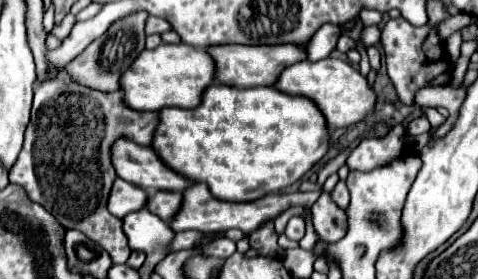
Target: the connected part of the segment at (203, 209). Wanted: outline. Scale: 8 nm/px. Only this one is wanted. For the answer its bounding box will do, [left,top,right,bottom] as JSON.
[171,183,319,233]

